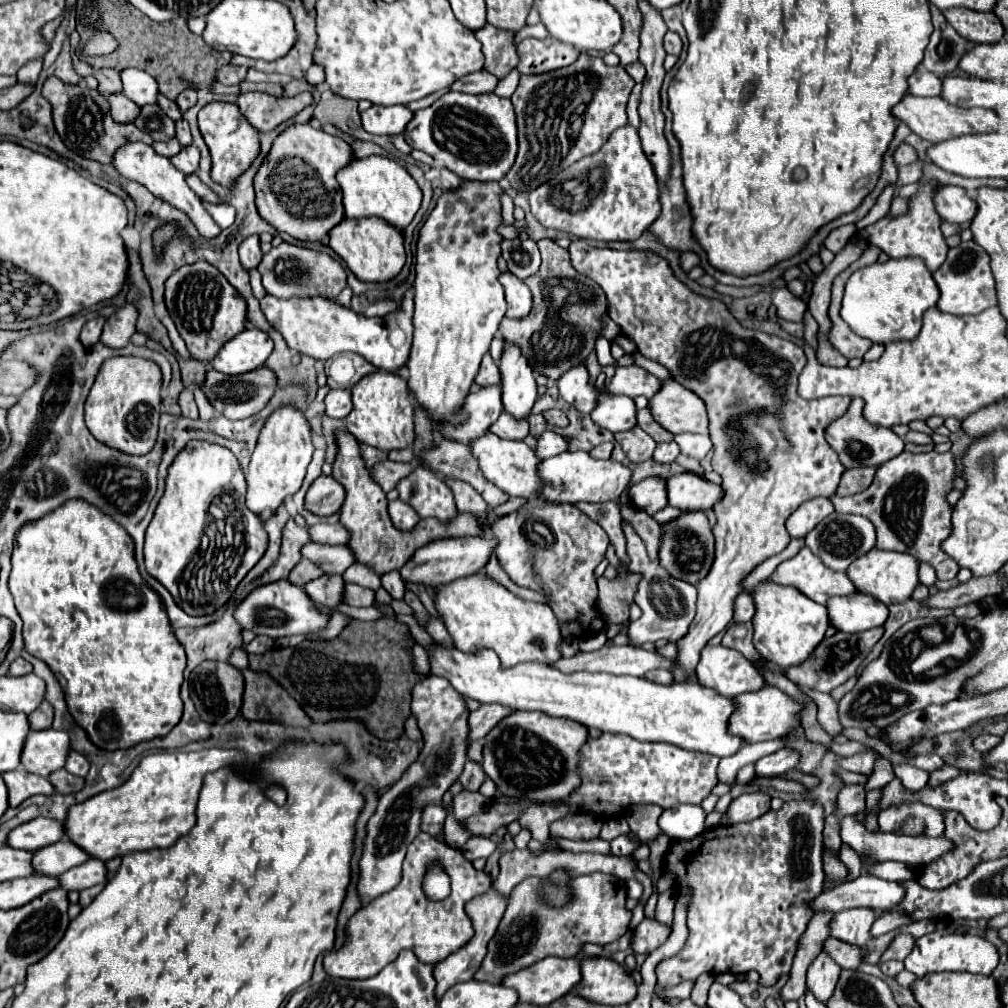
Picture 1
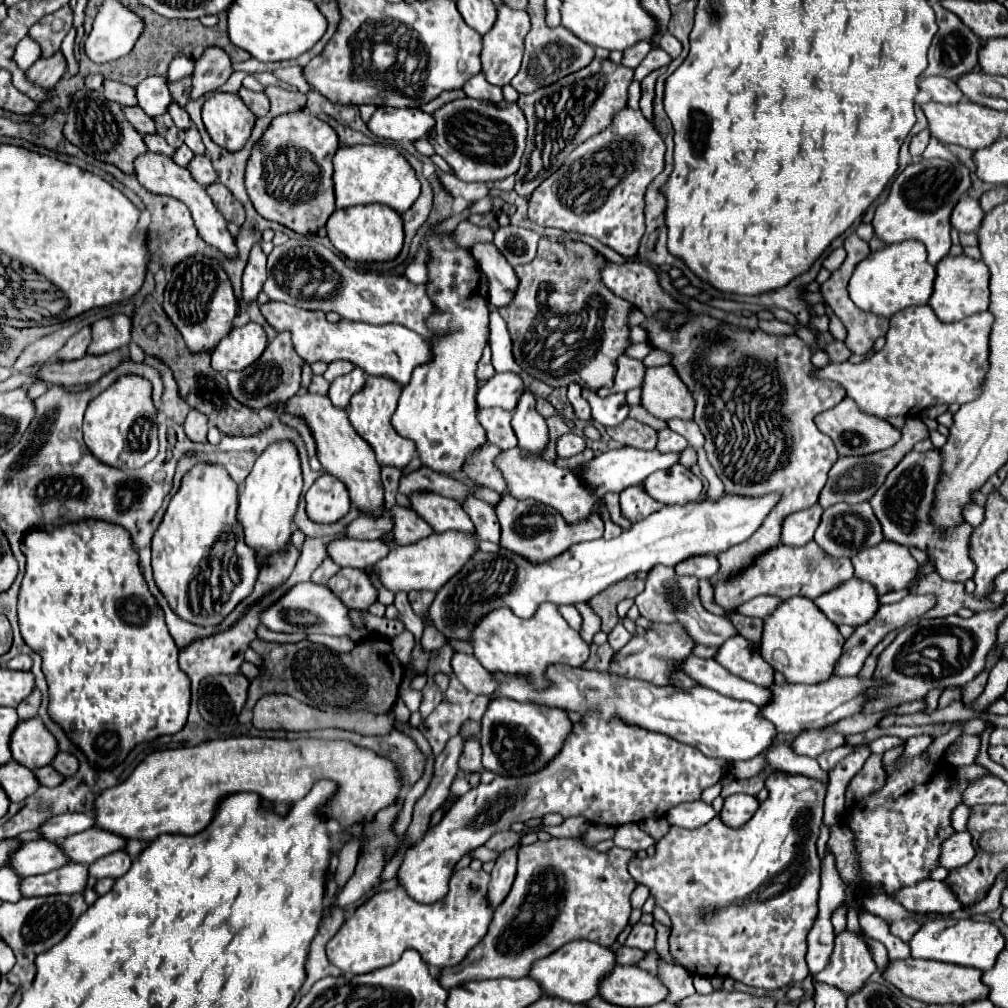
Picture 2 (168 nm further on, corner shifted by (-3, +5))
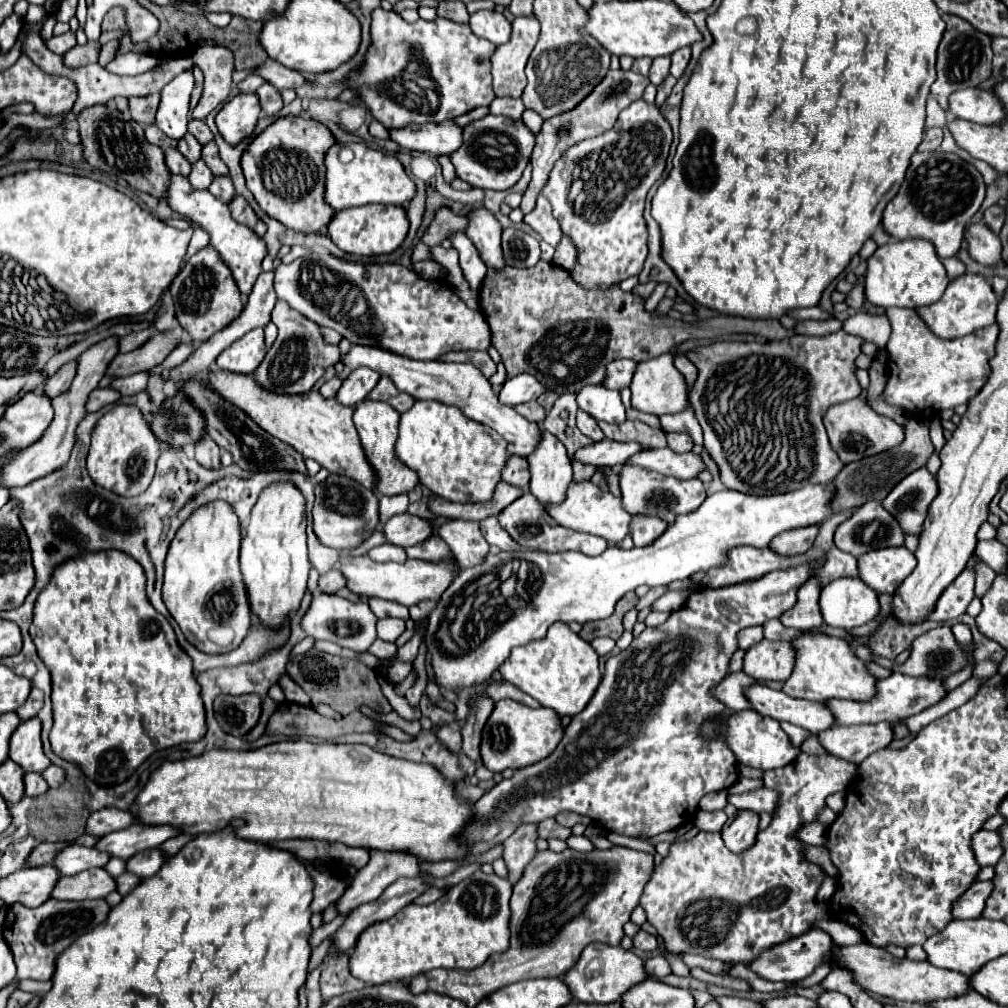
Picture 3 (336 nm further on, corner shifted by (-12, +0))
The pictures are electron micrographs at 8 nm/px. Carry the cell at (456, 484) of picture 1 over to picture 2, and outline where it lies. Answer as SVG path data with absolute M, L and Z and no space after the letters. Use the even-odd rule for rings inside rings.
M468 498L464 504L464 512L476 526L476 534L480 540L490 540L494 544L500 542L500 524L494 512L494 506L486 504L480 498Z

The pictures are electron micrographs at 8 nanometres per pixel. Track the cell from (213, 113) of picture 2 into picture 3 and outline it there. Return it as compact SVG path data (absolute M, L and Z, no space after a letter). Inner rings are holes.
M241 93L223 105L223 109L215 117L215 123L221 137L225 137L227 143L237 145L253 135L259 113L259 97Z

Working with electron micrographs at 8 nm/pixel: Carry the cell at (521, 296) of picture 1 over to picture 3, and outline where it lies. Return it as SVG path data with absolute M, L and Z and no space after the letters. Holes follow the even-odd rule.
M475 209L469 213L469 227L465 235L471 237L473 245L477 247L483 263L493 269L503 269L505 259L501 251L501 225L487 209Z

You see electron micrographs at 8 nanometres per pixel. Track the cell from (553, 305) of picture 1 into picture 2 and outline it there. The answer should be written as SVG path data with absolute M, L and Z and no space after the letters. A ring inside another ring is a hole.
M540 238L536 258L524 266L514 268L518 276L516 296L510 304L498 308L498 312L508 326L514 360L532 378L542 380L552 388L568 386L572 382L590 390L598 390L602 386L612 388L612 376L616 374L616 358L624 354L624 350L630 346L628 314L636 306L616 296L602 284L600 270L606 264L604 260L606 258L600 252L582 242L562 244L550 242L548 238Z

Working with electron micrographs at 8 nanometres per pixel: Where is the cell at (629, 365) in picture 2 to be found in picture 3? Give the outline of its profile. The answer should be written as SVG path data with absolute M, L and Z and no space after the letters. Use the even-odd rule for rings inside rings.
M617 359L617 361L611 361L607 365L607 377L603 381L603 385L607 389L627 389L629 383L631 383L631 377L633 377L633 371L637 369L637 361L631 361L631 359Z

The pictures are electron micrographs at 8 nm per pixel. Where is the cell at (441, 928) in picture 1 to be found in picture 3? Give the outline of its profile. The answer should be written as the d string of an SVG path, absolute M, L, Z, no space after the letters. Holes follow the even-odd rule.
M483 871L451 887L431 905L409 903L393 919L373 923L357 939L349 955L349 971L367 985L411 979L431 969L475 969L491 953L509 947L509 897L511 883Z

